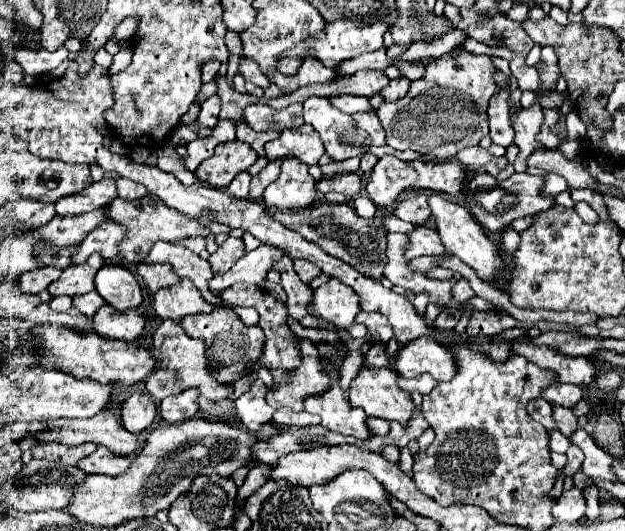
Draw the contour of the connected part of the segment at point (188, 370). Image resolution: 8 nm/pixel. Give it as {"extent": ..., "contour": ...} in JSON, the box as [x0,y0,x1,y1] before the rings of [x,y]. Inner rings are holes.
{"extent":[145,319,235,421],"contour":[[[170,319],[162,320],[154,334],[152,335],[152,347],[155,350],[155,359],[157,359],[157,367],[151,373],[151,377],[145,379],[145,387],[147,391],[153,395],[155,401],[161,401],[163,397],[169,395],[177,395],[179,391],[185,391],[189,387],[197,387],[201,391],[199,395],[199,413],[201,417],[209,417],[209,419],[231,419],[235,421],[235,409],[223,409],[219,405],[213,405],[215,399],[221,397],[229,397],[231,395],[231,387],[223,385],[219,381],[215,381],[209,375],[209,365],[205,359],[205,345],[199,339],[193,339],[189,335],[185,335],[185,331],[181,329],[181,325]],[[175,371],[179,373],[179,377],[175,379]]]}

